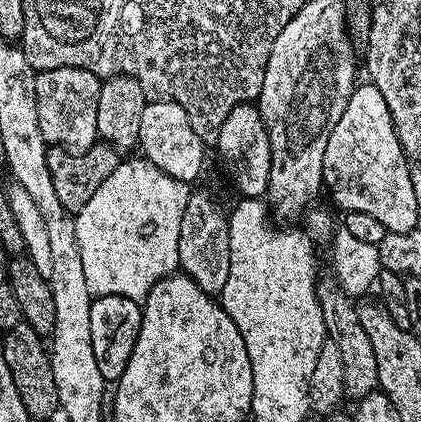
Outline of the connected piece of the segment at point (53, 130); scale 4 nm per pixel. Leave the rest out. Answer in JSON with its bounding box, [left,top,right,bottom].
[34,68,101,154]

